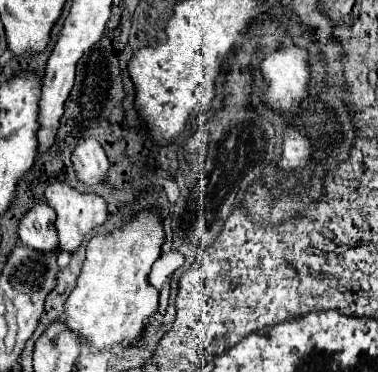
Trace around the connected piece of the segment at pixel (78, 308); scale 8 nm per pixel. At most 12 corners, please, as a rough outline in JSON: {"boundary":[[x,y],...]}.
{"boundary":[[159,217],[87,243],[63,323],[97,351],[137,347],[159,307]]}

